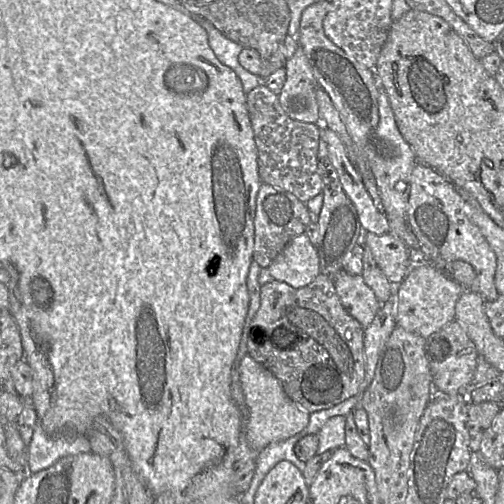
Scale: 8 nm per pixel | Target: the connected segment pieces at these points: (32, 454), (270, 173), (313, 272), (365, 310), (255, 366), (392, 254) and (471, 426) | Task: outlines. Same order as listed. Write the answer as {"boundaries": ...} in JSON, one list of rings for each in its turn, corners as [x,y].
{"boundaries":[[[[37,424],[28,446],[27,470],[37,473],[52,466],[60,458],[93,452],[85,435],[71,431],[64,436],[50,436]]],[[[264,84],[246,94],[246,105],[258,152],[261,182],[292,193],[304,203],[321,194],[323,181],[318,173],[320,124],[291,119],[281,107],[278,96]]],[[[305,234],[293,238],[266,268],[270,276],[293,288],[304,287],[320,274],[319,256]]],[[[340,272],[332,278],[335,290],[346,311],[363,328],[374,320],[381,303],[360,275]]],[[[249,355],[240,359],[239,382],[244,396],[243,437],[255,451],[292,437],[306,428],[310,413],[299,407],[285,393],[274,374]]],[[[366,233],[364,246],[370,250],[377,266],[393,285],[404,280],[411,261],[410,250],[401,239],[391,233]]],[[[469,403],[466,409],[466,429],[469,434],[469,448],[473,454],[480,450],[485,431],[499,413],[500,403]]]]}

